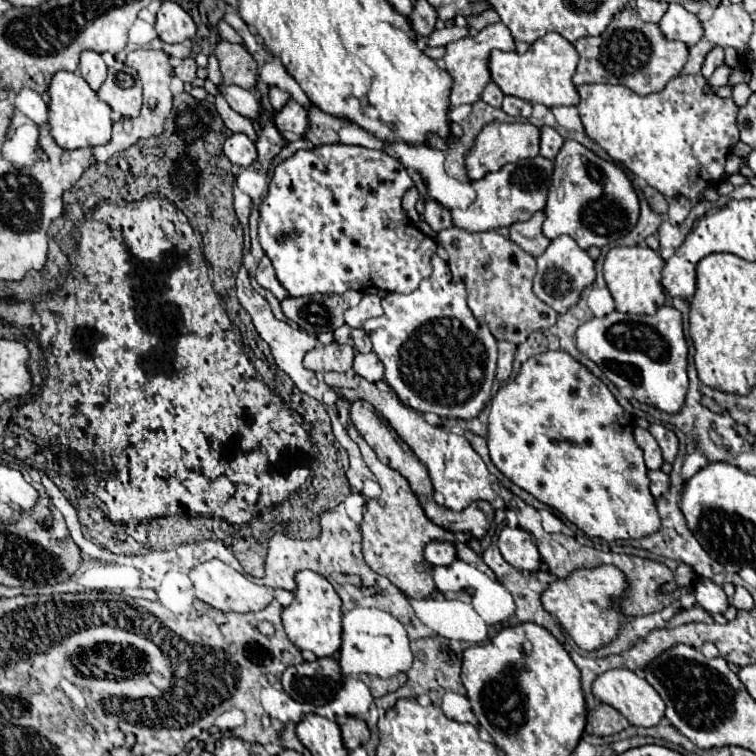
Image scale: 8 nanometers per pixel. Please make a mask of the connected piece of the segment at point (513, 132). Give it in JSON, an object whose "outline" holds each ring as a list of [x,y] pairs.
{"outline":[[[491,123],[485,125],[483,131],[479,133],[475,145],[471,147],[469,155],[465,157],[467,163],[467,173],[471,181],[481,179],[483,175],[497,171],[505,163],[515,163],[525,157],[535,157],[539,155],[539,141],[541,141],[541,131],[533,123]]]}

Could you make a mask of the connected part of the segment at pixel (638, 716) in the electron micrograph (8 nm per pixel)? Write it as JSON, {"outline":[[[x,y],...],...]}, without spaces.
{"outline":[[[611,669],[599,675],[593,683],[593,695],[611,707],[615,707],[621,715],[629,719],[631,725],[641,725],[641,727],[655,727],[663,717],[665,717],[665,703],[657,695],[657,691],[637,673],[629,669]]]}

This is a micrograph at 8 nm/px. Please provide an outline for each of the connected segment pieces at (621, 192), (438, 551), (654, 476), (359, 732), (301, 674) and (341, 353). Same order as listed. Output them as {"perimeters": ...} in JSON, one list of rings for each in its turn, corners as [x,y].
{"perimeters":[[[[565,141],[559,155],[555,157],[555,173],[553,173],[553,185],[549,189],[549,199],[547,199],[547,207],[545,207],[545,223],[543,223],[543,233],[549,239],[555,239],[559,235],[571,235],[583,249],[589,249],[591,245],[603,247],[609,241],[621,239],[625,237],[629,231],[633,231],[633,227],[639,221],[639,195],[631,183],[631,179],[627,177],[627,173],[617,167],[613,161],[601,159],[599,155],[595,155],[591,149],[587,149],[585,145],[577,143],[577,141]]],[[[431,541],[425,547],[425,559],[431,565],[451,565],[451,561],[457,557],[455,545],[447,541]]],[[[661,469],[649,471],[649,479],[651,479],[651,493],[655,497],[661,497],[665,495],[665,491],[669,491],[669,475],[663,473]]],[[[337,717],[337,725],[343,735],[343,745],[353,751],[369,741],[369,729],[365,721],[355,719],[355,717]]],[[[325,657],[313,663],[303,661],[297,667],[287,667],[283,677],[283,691],[301,703],[325,705],[335,697],[343,683],[343,675],[335,659]]],[[[329,343],[329,345],[319,345],[311,349],[303,365],[311,371],[339,371],[339,373],[351,373],[353,369],[353,347],[341,347],[339,343]]]]}

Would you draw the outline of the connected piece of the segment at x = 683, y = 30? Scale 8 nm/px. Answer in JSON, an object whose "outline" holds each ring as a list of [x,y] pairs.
{"outline":[[[671,3],[669,11],[659,21],[659,27],[667,39],[683,41],[687,47],[693,47],[701,41],[703,23],[697,15],[685,11],[679,3]]]}

